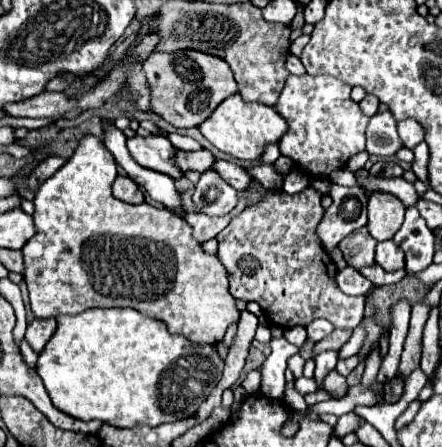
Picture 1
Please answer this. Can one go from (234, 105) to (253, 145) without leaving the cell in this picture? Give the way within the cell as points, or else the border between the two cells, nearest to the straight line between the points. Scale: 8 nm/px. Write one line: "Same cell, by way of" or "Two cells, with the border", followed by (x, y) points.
Same cell, by way of (250, 144)

